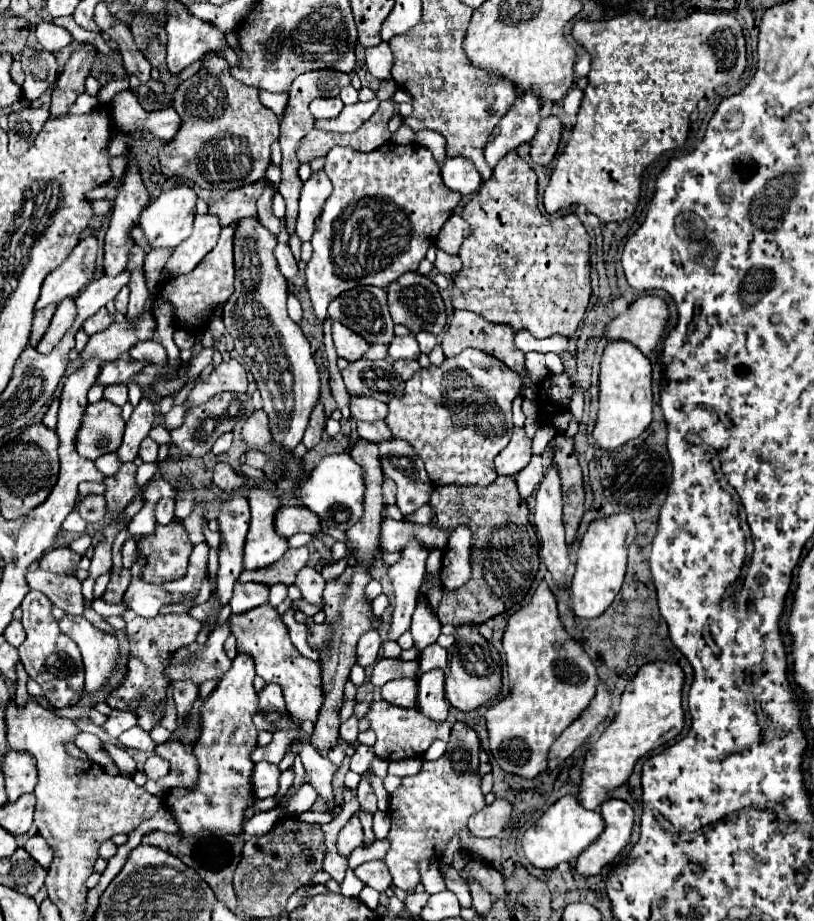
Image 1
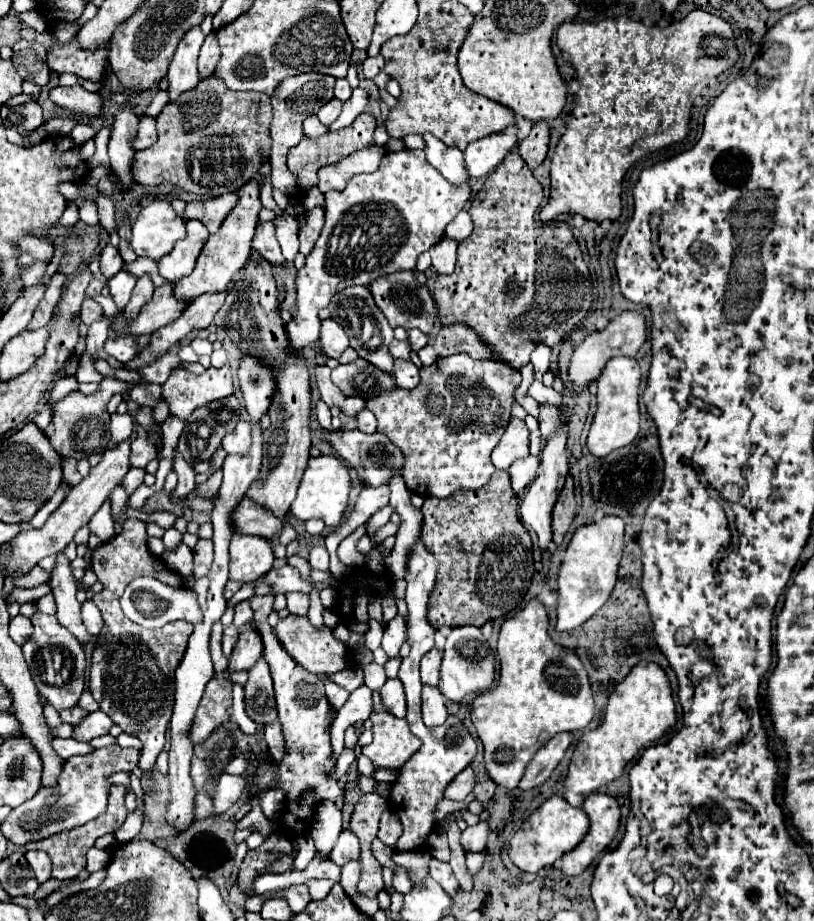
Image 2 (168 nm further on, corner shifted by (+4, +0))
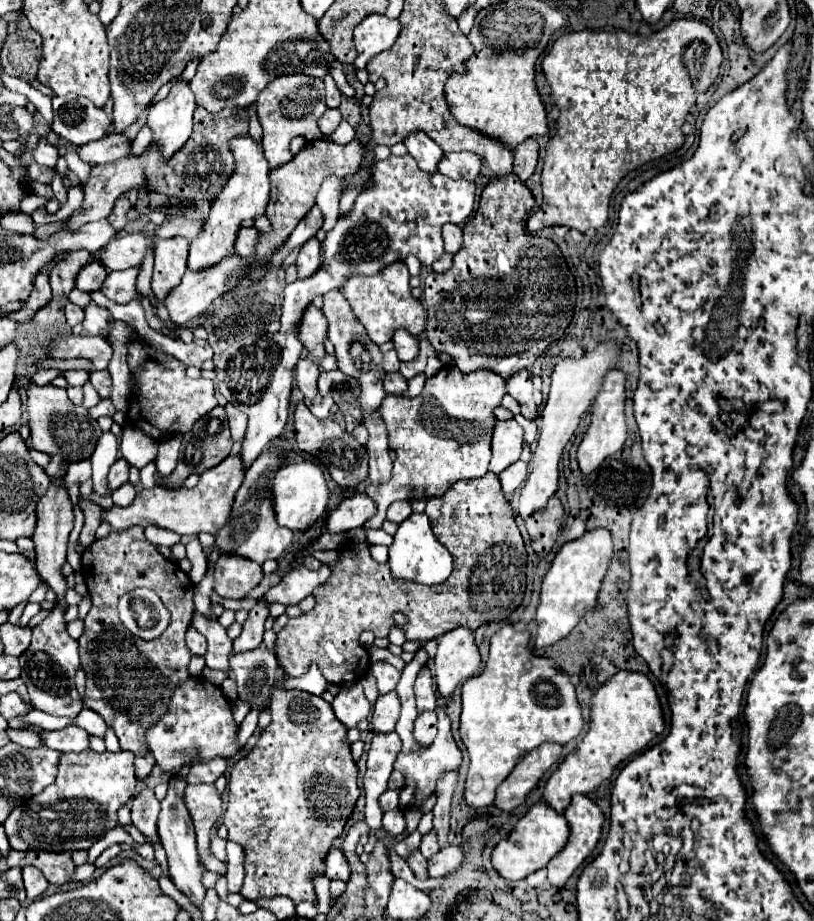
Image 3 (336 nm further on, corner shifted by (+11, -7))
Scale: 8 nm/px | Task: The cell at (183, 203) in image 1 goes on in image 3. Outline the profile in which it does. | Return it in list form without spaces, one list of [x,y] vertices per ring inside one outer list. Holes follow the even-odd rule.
[[[135,233],[123,235],[121,239],[113,237],[113,241],[109,241],[109,245],[99,253],[97,261],[109,271],[121,271],[133,265],[141,265],[145,253],[147,253],[147,235]]]

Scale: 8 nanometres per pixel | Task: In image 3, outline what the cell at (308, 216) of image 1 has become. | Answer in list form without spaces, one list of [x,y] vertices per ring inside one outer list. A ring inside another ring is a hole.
[[[313,239],[313,241],[307,241],[301,251],[299,251],[299,257],[297,257],[297,271],[299,271],[299,279],[305,279],[305,277],[311,277],[319,265],[321,265],[321,249],[319,249],[319,241]]]

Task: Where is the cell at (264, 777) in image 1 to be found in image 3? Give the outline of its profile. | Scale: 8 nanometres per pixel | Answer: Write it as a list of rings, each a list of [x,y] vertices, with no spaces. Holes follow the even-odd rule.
[[[187,785],[183,791],[183,801],[185,801],[185,807],[189,809],[193,825],[195,825],[197,851],[199,851],[201,863],[205,865],[205,869],[225,876],[227,868],[209,851],[211,827],[217,821],[217,817],[221,817],[221,813],[223,813],[221,795],[217,793],[215,785]]]

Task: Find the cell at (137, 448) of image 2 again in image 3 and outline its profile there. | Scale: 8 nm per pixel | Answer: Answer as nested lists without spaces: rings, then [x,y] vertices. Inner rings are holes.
[[[121,457],[117,459],[113,465],[111,465],[111,471],[107,475],[107,483],[109,483],[109,489],[115,491],[119,489],[123,483],[129,481],[129,463]]]

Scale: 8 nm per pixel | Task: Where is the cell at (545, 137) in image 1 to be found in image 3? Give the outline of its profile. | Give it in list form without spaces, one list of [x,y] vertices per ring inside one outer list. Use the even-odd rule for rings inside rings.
[[[531,137],[529,141],[523,141],[521,145],[517,145],[517,149],[513,149],[513,155],[513,173],[521,181],[527,181],[537,167],[537,139]]]

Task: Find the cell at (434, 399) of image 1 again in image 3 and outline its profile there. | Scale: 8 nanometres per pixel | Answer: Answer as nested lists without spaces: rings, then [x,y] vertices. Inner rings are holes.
[[[443,367],[433,379],[425,381],[425,387],[419,397],[415,399],[403,399],[397,395],[387,395],[385,403],[381,405],[381,415],[385,419],[387,431],[389,431],[389,447],[395,449],[397,459],[393,463],[391,479],[385,483],[369,483],[365,493],[375,501],[377,513],[365,523],[365,529],[381,527],[385,521],[385,511],[389,503],[399,499],[421,499],[421,493],[425,497],[441,497],[453,483],[461,479],[475,479],[483,477],[487,473],[487,465],[491,461],[491,433],[495,425],[493,409],[499,407],[501,397],[505,395],[505,379],[499,377],[493,371],[473,371],[469,375],[463,375],[459,369]]]

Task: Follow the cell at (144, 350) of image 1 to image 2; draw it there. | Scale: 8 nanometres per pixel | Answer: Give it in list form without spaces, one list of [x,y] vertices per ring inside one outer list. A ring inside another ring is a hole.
[[[108,338],[108,342],[104,344],[104,350],[120,362],[128,362],[138,354],[138,344],[136,344],[136,338],[118,338],[118,340]]]

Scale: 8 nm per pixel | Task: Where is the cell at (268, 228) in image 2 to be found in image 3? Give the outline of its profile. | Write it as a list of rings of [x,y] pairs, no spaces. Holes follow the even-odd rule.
[[[255,227],[239,229],[237,239],[235,239],[235,253],[243,255],[243,257],[251,257],[255,243],[257,243],[257,229]]]

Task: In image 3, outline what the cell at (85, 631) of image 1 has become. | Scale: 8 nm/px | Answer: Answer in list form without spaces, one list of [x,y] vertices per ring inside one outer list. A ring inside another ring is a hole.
[[[51,481],[47,491],[43,491],[43,495],[39,497],[39,503],[37,503],[37,529],[35,529],[33,541],[37,545],[37,571],[39,571],[41,579],[47,581],[47,585],[57,591],[57,603],[61,603],[61,605],[65,605],[63,593],[67,589],[65,577],[61,575],[61,565],[65,563],[67,541],[69,541],[69,533],[73,529],[73,519],[75,519],[73,503],[69,499],[67,489],[63,485],[55,485]]]

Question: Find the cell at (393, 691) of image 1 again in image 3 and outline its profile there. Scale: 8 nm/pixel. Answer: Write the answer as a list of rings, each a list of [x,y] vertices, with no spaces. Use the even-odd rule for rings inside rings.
[[[395,691],[381,695],[373,707],[371,725],[377,733],[391,733],[395,731],[395,723],[399,717],[399,697]]]

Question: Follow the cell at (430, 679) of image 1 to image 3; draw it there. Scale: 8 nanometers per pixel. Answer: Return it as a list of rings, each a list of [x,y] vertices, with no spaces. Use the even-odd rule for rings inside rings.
[[[433,711],[429,713],[421,713],[415,721],[415,731],[413,731],[413,737],[417,741],[417,745],[421,747],[429,747],[433,743],[437,735],[437,717]]]

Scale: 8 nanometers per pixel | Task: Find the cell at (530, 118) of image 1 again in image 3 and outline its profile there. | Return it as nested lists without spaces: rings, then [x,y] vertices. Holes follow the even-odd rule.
[[[443,153],[437,171],[449,179],[475,181],[481,171],[481,159],[473,153]]]

